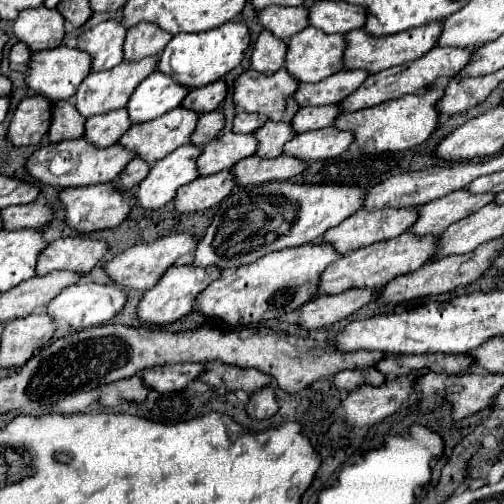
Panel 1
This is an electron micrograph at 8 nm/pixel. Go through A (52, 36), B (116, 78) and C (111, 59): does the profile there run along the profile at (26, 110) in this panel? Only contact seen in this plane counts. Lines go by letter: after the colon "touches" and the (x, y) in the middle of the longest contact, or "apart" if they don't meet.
A: apart
B: apart
C: apart

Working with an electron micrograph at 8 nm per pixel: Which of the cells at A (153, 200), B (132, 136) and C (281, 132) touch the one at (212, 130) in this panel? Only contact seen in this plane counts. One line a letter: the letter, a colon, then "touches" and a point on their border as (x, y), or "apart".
A: touches (194, 144)
B: touches (193, 129)
C: apart

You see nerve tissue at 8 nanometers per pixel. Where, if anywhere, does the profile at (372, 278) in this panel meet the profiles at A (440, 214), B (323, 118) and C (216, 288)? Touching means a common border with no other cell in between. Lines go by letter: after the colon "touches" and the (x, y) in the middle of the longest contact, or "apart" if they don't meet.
A: touches (420, 236)
B: apart
C: touches (322, 272)

